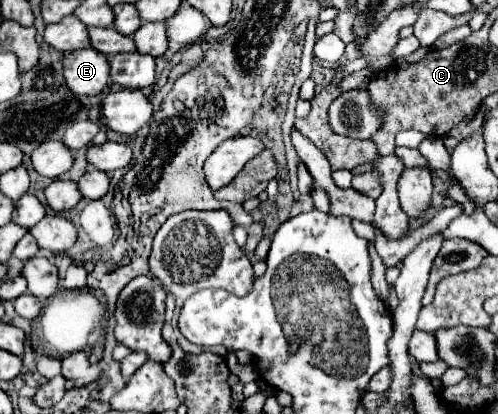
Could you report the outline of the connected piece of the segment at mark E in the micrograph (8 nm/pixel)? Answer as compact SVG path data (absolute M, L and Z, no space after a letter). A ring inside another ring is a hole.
M93 47L65 53L63 77L75 95L99 95L109 85L109 63Z

